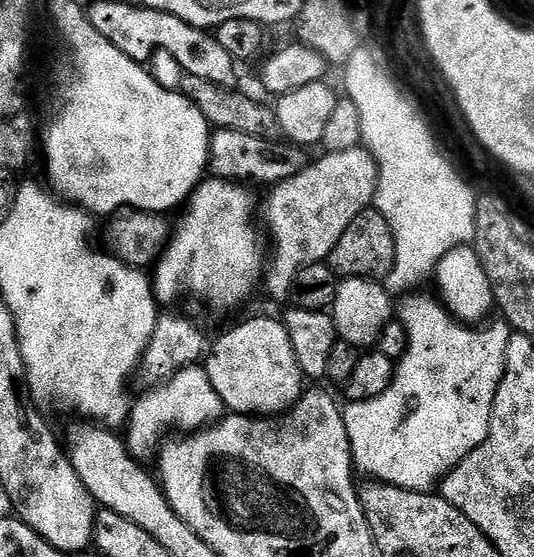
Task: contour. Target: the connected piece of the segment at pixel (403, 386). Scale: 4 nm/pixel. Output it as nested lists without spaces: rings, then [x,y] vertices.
[[[419,296],[404,297],[397,306],[397,318],[398,321],[403,323],[405,332],[409,336],[409,344],[402,358],[398,359],[395,368],[395,379],[391,381],[391,386],[385,388],[385,392],[381,392],[381,396],[377,396],[373,400],[350,403],[350,405],[343,410],[343,419],[345,420],[345,428],[349,432],[351,457],[354,465],[358,467],[360,471],[363,469],[364,472],[367,473],[366,477],[368,479],[388,482],[389,484],[400,486],[406,490],[421,490],[427,492],[432,488],[438,487],[443,479],[447,477],[450,470],[457,468],[457,464],[461,464],[461,460],[465,460],[465,456],[469,456],[469,452],[476,450],[489,436],[493,400],[497,396],[497,388],[501,384],[501,376],[505,372],[505,348],[509,344],[513,331],[511,327],[502,320],[496,320],[492,326],[484,325],[482,328],[472,328],[470,325],[460,322],[459,319],[452,318],[451,313],[447,311],[447,307],[443,305],[438,297],[417,297]]]

